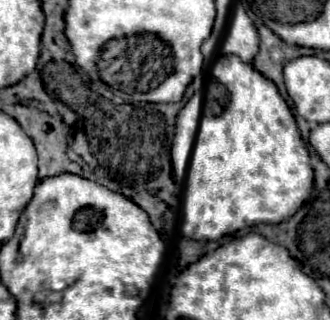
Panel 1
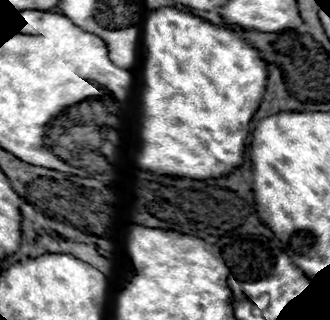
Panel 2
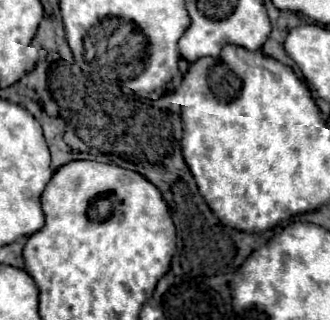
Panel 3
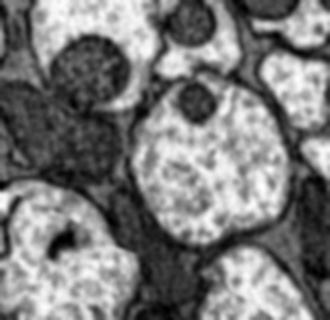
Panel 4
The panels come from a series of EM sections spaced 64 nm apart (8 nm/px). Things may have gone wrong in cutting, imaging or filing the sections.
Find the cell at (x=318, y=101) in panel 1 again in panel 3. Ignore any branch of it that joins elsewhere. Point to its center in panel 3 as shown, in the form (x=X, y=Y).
(x=327, y=60)

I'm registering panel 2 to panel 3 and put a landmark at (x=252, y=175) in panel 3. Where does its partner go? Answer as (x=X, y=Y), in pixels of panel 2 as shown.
(x=189, y=121)

